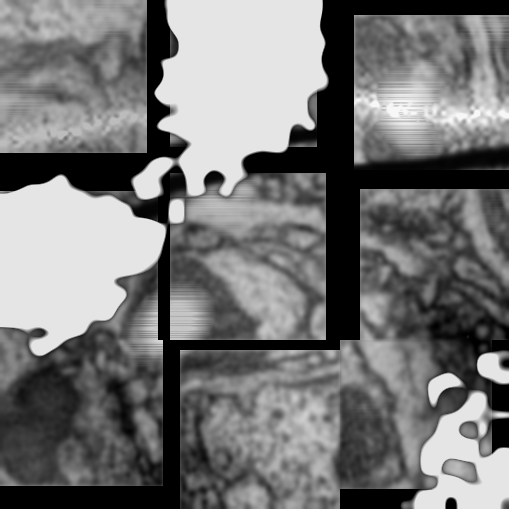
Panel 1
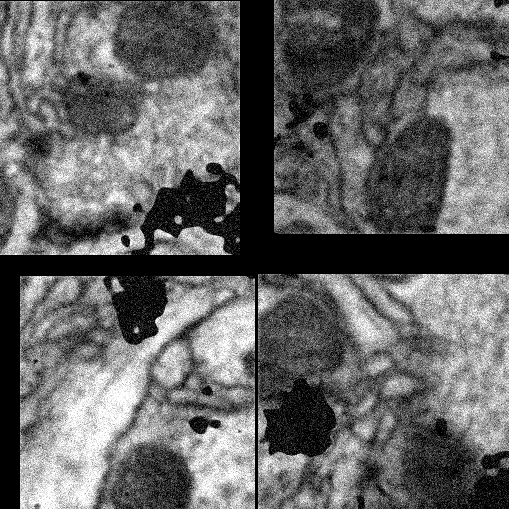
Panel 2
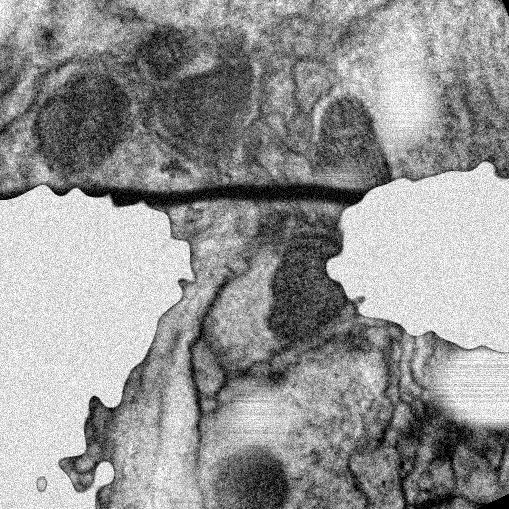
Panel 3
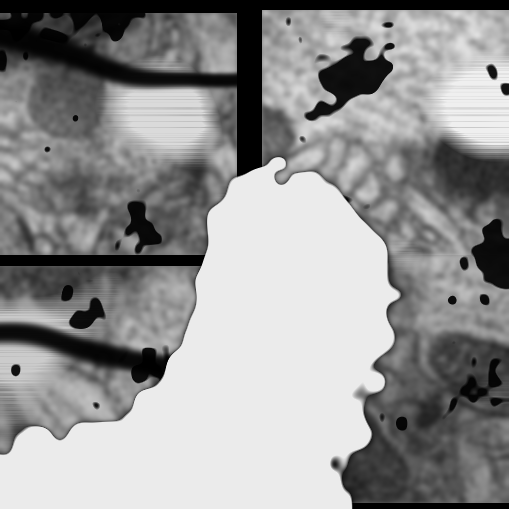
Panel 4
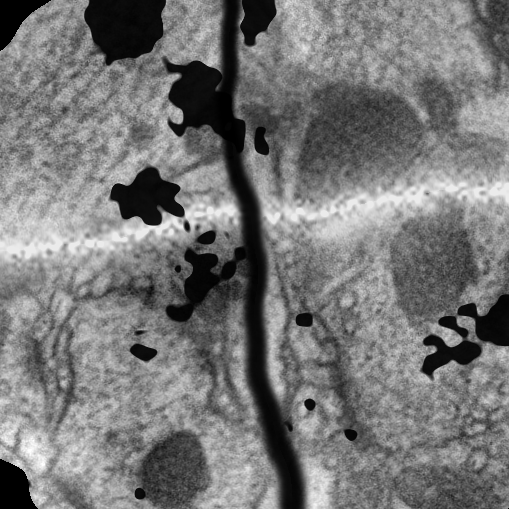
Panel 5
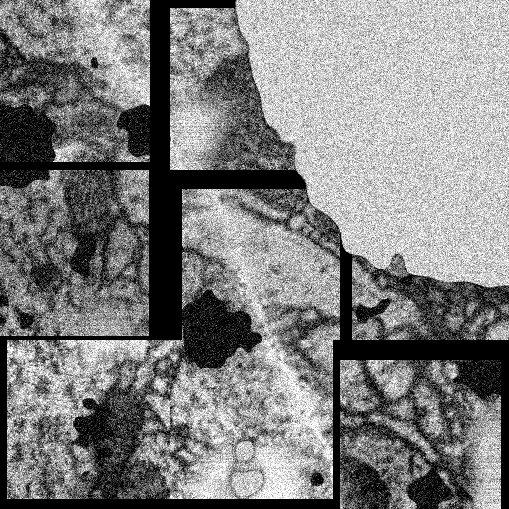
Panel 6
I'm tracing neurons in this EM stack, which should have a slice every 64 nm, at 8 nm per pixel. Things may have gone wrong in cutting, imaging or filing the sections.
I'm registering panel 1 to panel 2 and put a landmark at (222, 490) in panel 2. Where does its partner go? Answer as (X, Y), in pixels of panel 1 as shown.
(302, 469)

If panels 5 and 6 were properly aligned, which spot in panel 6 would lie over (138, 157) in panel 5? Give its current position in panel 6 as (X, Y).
(63, 292)

